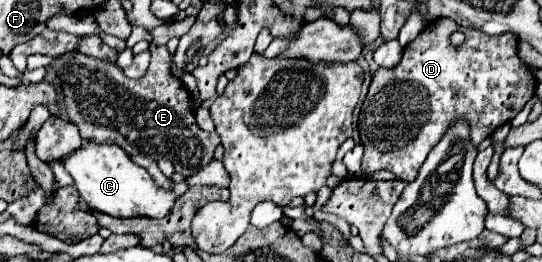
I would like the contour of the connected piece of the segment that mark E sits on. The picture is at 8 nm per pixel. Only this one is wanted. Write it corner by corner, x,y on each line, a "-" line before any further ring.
152,45
150,51
152,51
152,61
148,73
142,79
128,79
116,63
108,63
104,59
92,59
88,55
80,55
78,51
70,51
54,57
52,69
62,81
64,117
80,129
82,139
92,139
94,143
118,143
128,155
142,153
154,161
166,157
174,163
176,173
188,177
196,175
202,167
206,167
212,161
214,149
216,145
220,145
220,137
216,133
206,133
198,127
194,119
194,109
190,109
192,97
188,89
182,85
182,81
174,77
170,71
172,55
168,53
168,49
164,45

